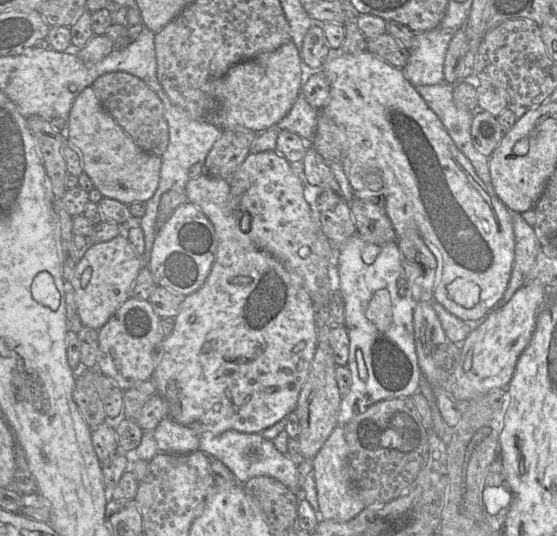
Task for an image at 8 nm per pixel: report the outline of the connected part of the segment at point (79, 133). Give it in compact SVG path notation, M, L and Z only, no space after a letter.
M91 86L74 100L68 118L68 139L80 152L83 172L105 198L126 205L147 202L156 192L162 159L140 148L105 110Z

